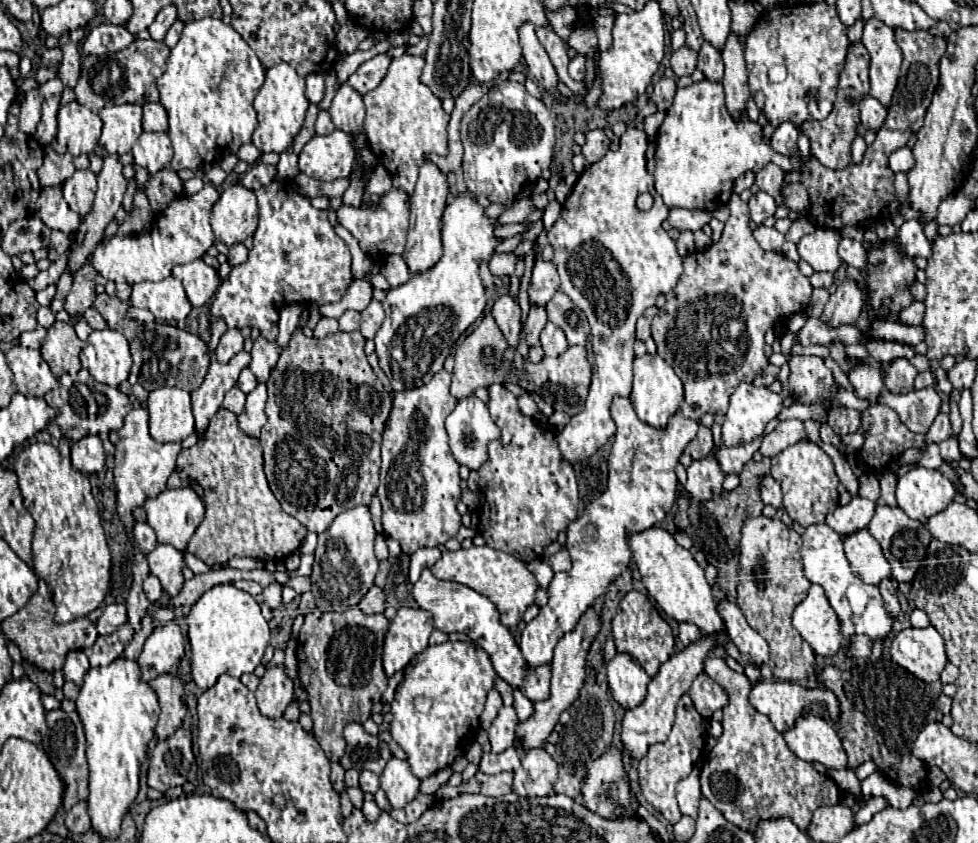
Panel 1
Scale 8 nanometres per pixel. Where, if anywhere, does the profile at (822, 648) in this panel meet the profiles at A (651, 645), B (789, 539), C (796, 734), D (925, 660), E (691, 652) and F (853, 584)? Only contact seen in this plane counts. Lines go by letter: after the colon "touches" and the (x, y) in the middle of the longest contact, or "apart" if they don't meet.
A: apart
B: touches (796, 628)
C: apart
D: apart
E: apart
F: touches (832, 609)

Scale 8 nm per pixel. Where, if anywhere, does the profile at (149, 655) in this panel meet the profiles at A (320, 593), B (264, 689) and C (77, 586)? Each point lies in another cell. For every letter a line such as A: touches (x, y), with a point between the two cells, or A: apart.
A: apart
B: apart
C: apart

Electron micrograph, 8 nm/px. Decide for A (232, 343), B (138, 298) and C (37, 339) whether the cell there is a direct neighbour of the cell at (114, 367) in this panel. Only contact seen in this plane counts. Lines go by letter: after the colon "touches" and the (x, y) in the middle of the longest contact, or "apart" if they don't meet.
A: apart
B: apart
C: apart

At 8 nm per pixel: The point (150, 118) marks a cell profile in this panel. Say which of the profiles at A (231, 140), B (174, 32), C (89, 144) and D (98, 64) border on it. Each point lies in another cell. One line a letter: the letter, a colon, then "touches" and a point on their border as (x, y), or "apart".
A: touches (167, 115)
B: apart
C: apart
D: touches (150, 102)

